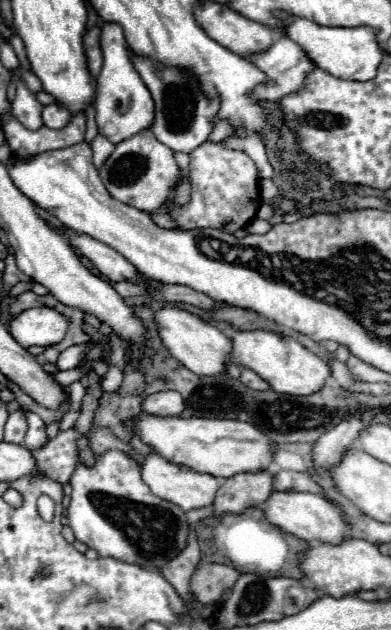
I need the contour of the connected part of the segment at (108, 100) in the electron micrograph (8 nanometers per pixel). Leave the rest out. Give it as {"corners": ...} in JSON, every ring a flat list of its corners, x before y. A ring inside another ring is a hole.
{"corners":[[102,24,100,46,104,54,102,72,96,78,96,122,102,136,106,136,112,144,120,144,136,136,142,130,148,130,154,120,154,100,140,80,136,68,132,68,130,48,124,38,124,30,118,24]]}

